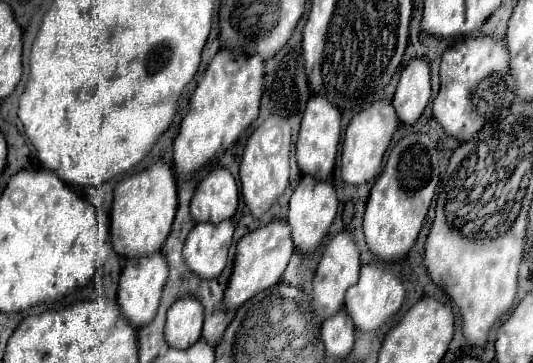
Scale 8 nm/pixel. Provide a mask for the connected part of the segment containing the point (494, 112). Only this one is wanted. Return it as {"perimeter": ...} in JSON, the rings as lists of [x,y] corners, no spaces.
{"perimeter":[[[490,36],[464,38],[442,56],[440,92],[434,98],[434,118],[456,140],[472,138],[486,120],[498,116],[514,100],[514,78],[508,70],[508,50],[504,40]]]}

